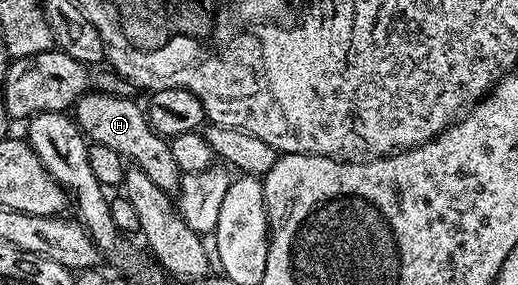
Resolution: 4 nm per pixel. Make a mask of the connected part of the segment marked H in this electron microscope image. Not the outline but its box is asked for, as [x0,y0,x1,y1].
[72,92,184,192]

